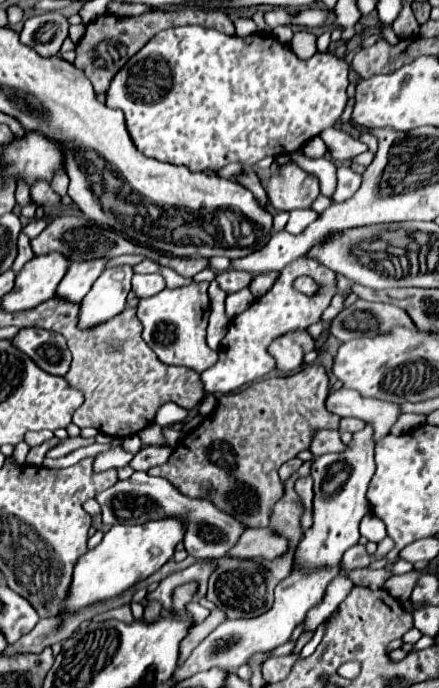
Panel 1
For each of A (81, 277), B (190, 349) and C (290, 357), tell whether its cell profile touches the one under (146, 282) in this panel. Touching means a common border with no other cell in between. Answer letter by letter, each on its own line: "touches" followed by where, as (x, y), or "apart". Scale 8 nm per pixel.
A: apart
B: touches (152, 295)
C: apart

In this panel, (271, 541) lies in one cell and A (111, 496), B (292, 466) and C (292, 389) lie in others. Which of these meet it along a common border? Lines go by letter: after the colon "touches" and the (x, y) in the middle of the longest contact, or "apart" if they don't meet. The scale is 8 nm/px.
A: touches (236, 542)
B: apart
C: touches (257, 527)

